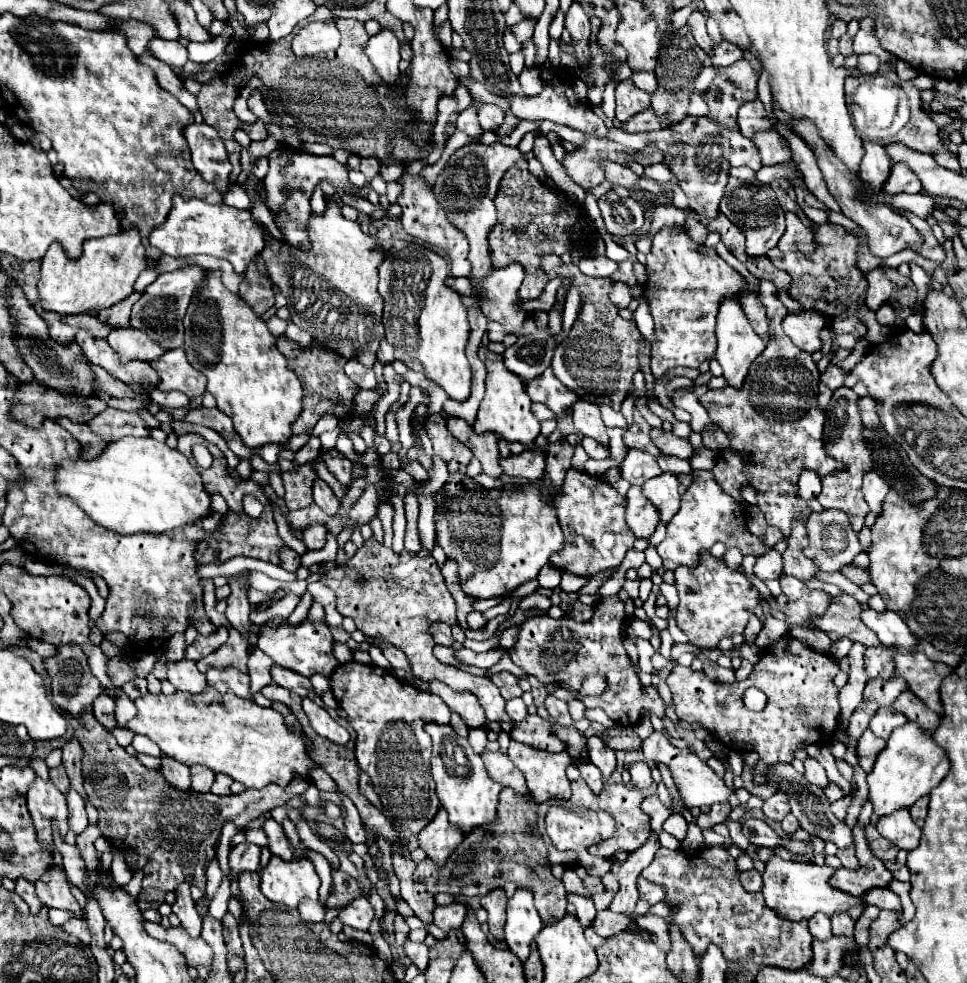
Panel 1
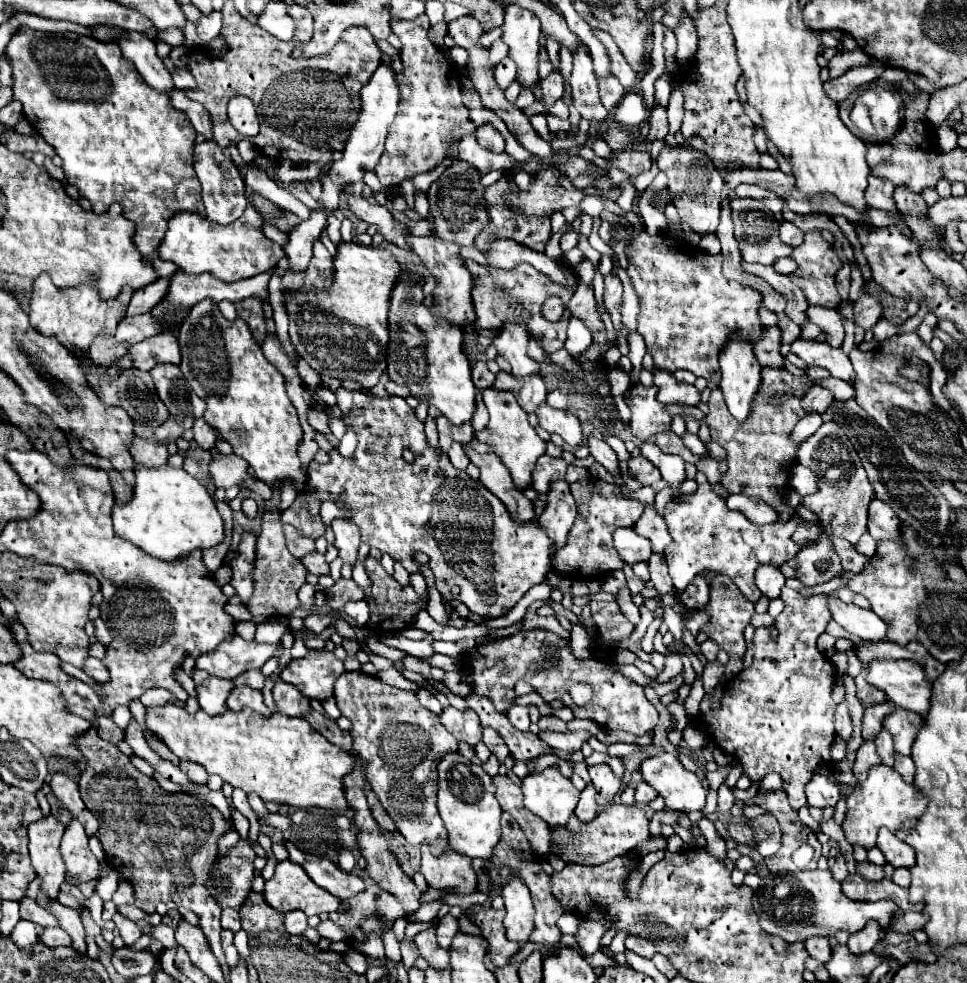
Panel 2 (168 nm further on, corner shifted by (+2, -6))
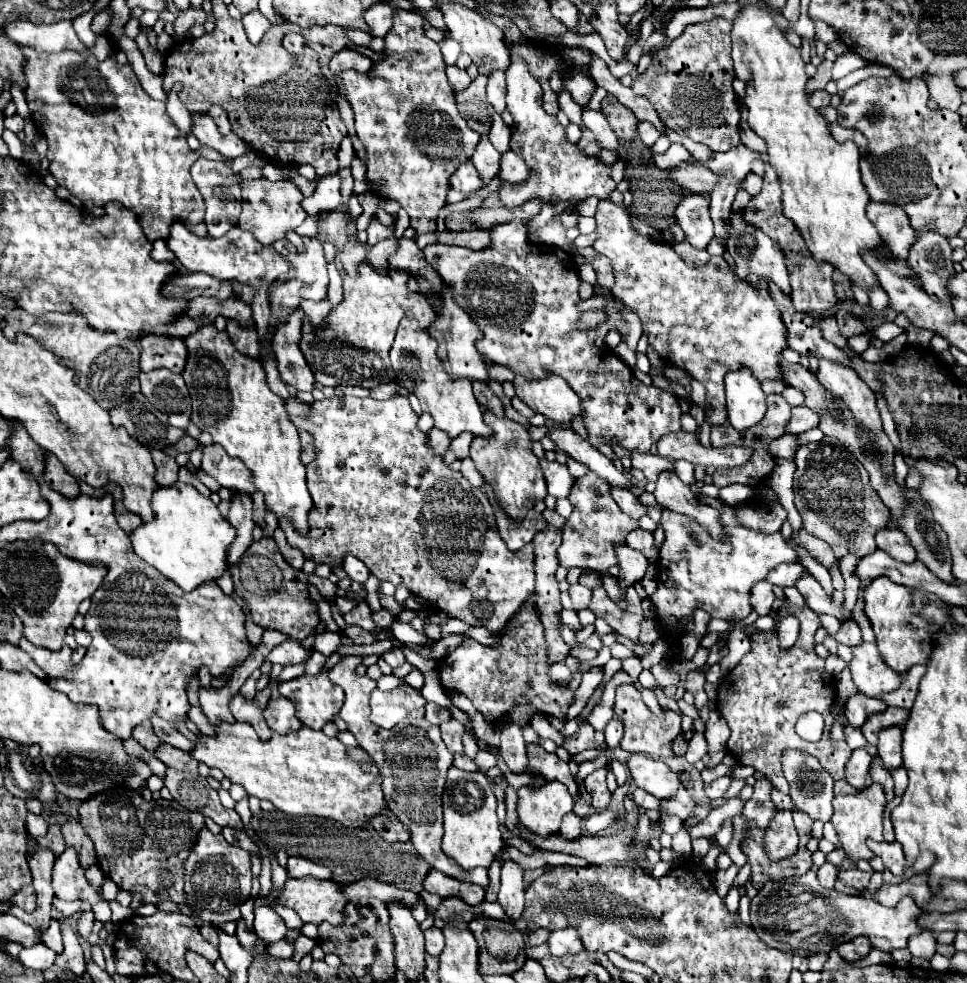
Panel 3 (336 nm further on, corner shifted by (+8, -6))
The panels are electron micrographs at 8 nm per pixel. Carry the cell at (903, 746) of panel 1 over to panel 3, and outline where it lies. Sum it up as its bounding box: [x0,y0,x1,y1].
[831,783,887,863]

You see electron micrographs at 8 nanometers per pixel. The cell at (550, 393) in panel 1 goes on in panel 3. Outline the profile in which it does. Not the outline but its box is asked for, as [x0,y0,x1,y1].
[547,427,633,489]

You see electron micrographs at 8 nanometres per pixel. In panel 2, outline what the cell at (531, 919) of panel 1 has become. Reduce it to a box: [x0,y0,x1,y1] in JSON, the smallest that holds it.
[501,877,533,945]

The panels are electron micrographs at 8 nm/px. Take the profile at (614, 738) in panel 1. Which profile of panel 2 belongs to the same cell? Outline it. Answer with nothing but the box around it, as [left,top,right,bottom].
[523,767,579,827]

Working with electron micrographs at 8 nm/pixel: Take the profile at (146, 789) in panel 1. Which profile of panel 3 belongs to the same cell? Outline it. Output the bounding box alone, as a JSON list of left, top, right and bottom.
[79,789,205,911]

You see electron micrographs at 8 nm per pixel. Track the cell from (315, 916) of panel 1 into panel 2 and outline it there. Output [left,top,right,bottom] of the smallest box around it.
[283,911,307,935]

